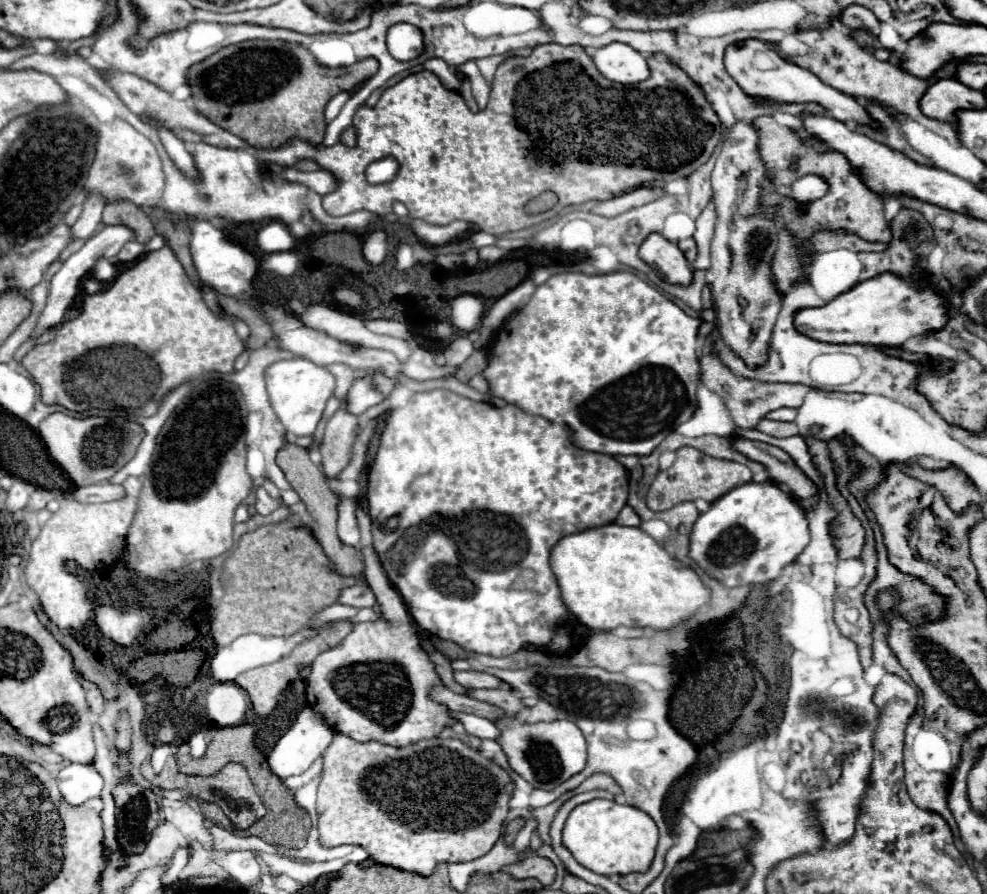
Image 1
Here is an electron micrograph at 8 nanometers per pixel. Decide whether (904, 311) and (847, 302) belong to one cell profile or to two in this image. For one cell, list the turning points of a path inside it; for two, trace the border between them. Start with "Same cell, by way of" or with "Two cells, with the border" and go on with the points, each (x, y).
Same cell, by way of (875, 321)

